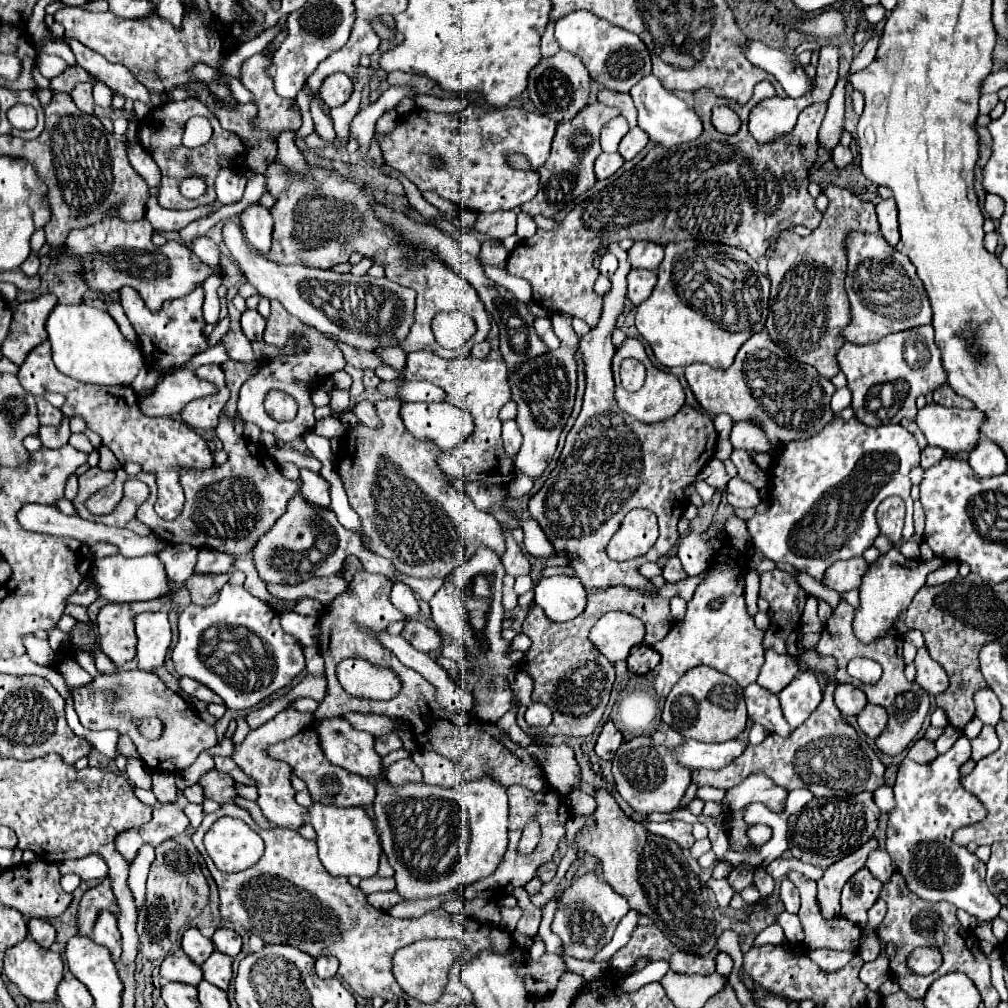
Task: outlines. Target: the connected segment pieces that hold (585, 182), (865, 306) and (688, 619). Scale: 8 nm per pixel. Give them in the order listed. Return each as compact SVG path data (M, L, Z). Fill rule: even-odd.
M588 103L588 107L584 107L572 121L558 125L554 141L552 141L552 153L550 153L548 161L540 167L538 195L532 201L522 203L522 207L520 207L522 213L526 213L530 217L534 217L534 215L554 217L576 197L580 197L590 187L594 187L594 183L596 183L594 161L602 153L598 135L600 135L600 129L616 115L618 115L618 111L612 107L606 107L602 103Z
M848 235L848 271L846 291L850 299L852 321L842 331L846 341L856 345L876 343L890 333L932 323L932 307L912 261L890 247L882 235Z
M718 535L722 541L722 549L714 557L714 567L706 575L706 579L698 585L694 597L686 603L684 619L672 623L668 635L654 643L654 649L660 653L660 663L656 671L656 693L668 697L670 689L680 681L680 677L696 667L696 665L710 665L732 679L740 687L748 687L758 679L760 667L764 663L764 649L762 649L762 631L754 625L754 619L748 613L746 599L744 599L744 567L746 555L732 549L724 535Z

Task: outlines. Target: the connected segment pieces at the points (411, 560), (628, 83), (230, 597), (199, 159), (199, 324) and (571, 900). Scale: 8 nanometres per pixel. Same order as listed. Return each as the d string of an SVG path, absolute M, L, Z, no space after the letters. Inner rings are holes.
M382 399L374 403L376 415L380 417L380 427L354 427L346 433L344 445L338 455L338 473L342 475L344 489L350 501L350 507L358 513L362 523L364 543L368 551L382 555L392 561L392 565L408 577L420 579L444 579L454 567L458 567L464 559L468 559L480 545L488 545L496 549L498 555L504 555L504 537L496 519L474 507L472 499L466 493L458 492L436 465L440 457L440 449L434 443L418 441L412 433L406 431L400 421L400 399Z
M576 11L556 21L556 41L560 49L576 55L586 65L590 77L600 87L628 93L640 79L650 75L652 63L644 41L626 29L620 29L606 19L600 19L588 11Z
M226 583L220 591L220 597L214 605L210 607L198 607L198 605L188 605L184 609L184 613L180 615L180 621L178 621L178 645L174 647L174 653L172 653L172 659L174 659L174 669L178 675L186 675L186 677L192 677L196 679L198 683L206 685L208 689L212 689L216 695L222 697L224 705L228 709L234 709L234 711L244 711L244 709L250 709L254 705L258 705L262 699L266 699L268 695L272 695L274 691L286 687L292 683L292 679L304 671L304 655L302 655L302 645L288 633L282 631L280 627L280 621L278 621L278 611L272 609L268 603L264 603L262 599L256 599L254 595L250 595L244 587L238 587L238 585L230 585ZM244 627L246 631L258 635L262 639L264 645L268 645L268 651L274 659L274 669L272 669L272 675L266 677L262 673L262 669L258 669L258 665L254 663L254 659L250 657L250 645L248 645L248 639L244 635L238 633L238 629Z
M186 99L186 101L168 101L160 107L154 107L142 121L140 121L140 131L138 131L138 143L152 155L152 159L156 161L156 165L160 167L162 171L162 181L160 181L160 187L158 187L158 203L164 207L164 209L178 209L178 199L184 199L184 197L178 197L178 181L186 175L204 175L206 177L206 183L208 183L208 193L196 201L198 203L214 203L216 201L216 191L214 191L214 179L216 175L220 173L222 169L222 157L228 157L230 163L234 167L242 167L242 169L248 169L248 145L246 141L232 133L232 131L226 131L218 119L202 105L198 103L196 99ZM196 115L202 115L202 117L208 117L214 133L212 133L212 139L202 145L202 147L194 147L194 149L188 149L182 145L182 135L184 135L184 125L190 117L196 117Z
M124 287L120 291L120 303L124 307L126 317L130 319L132 327L138 333L140 349L146 365L156 369L158 373L168 373L168 371L178 369L182 363L190 361L196 353L206 349L206 337L202 335L202 327L206 325L204 317L202 317L202 305L204 305L202 287L196 287L190 295L186 295L182 299L164 303L164 307L156 313L148 311L144 301L132 287Z
M586 873L582 879L574 881L562 897L558 899L558 911L552 921L552 933L562 939L564 951L570 957L592 961L596 953L612 941L612 933L620 919L628 913L628 903L618 895L606 881L600 881L594 873Z

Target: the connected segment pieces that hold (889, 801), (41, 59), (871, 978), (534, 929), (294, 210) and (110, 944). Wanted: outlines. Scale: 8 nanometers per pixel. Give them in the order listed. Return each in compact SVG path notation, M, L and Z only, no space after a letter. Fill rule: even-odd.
M890 785L878 787L878 789L874 791L874 801L876 801L876 805L878 805L878 809L880 809L882 813L890 813L892 807L896 807L896 805L894 805L894 795L892 795L892 787L890 787Z
M38 55L36 67L46 79L54 79L54 77L62 75L70 65L66 61L62 61L60 57L54 57L54 55Z
M882 949L876 961L864 963L864 967L860 971L860 981L864 985L868 985L872 991L876 991L882 987L882 983L886 979L890 979L890 961L888 961L886 949Z
M517 887L512 891L512 895L516 897L517 905L523 910L522 917L517 923L515 932L534 937L538 934L539 925L542 919L542 911L535 907L524 887Z
M278 163L268 165L268 193L276 197L276 205L270 209L274 217L274 233L272 247L266 259L282 265L302 263L306 267L334 267L338 263L348 261L352 251L360 251L366 257L374 257L376 263L386 265L388 279L416 291L416 321L406 341L402 341L402 347L406 351L432 351L442 359L460 359L460 355L470 355L470 349L476 343L482 343L490 333L490 319L474 287L436 259L428 261L426 265L420 265L418 269L410 269L408 255L412 251L404 247L404 243L400 243L400 237L390 227L380 223L372 215L372 197L364 195L358 185L346 181L342 175L334 171L310 167L310 175L312 177L290 177ZM454 309L472 315L478 331L464 347L444 349L436 343L430 323L438 311Z
M108 911L100 913L92 939L96 943L108 947L108 951L112 953L112 959L116 963L116 949L122 949L122 943L120 943L120 931L118 931L118 925L116 925L116 917L112 913L108 913Z

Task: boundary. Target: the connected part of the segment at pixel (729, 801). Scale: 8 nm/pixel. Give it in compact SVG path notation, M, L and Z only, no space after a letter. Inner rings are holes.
M758 773L758 775L748 775L748 779L744 779L744 783L736 785L732 791L728 791L724 797L724 803L726 803L728 811L732 811L732 813L740 811L748 803L762 803L770 811L782 813L786 797L788 797L786 787L774 785L772 779Z

